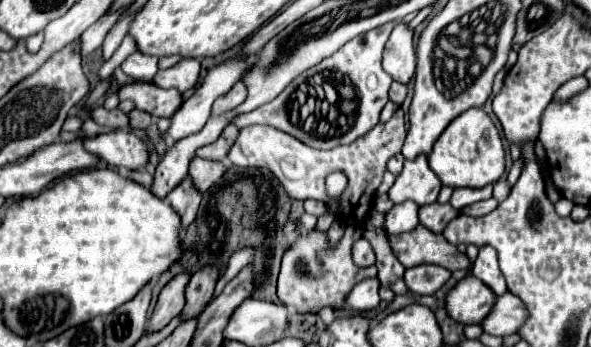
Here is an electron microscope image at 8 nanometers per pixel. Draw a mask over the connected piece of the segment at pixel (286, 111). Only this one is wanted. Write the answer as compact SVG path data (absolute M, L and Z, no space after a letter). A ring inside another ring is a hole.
M386 23L364 35L354 37L352 41L342 45L332 57L326 57L322 63L296 77L276 99L254 109L252 113L236 115L230 123L238 129L256 123L272 125L316 149L332 149L352 143L356 137L368 133L378 123L380 111L388 103L392 77L388 77L388 73L384 73L382 69L382 51L392 27L394 23ZM318 99L322 109L318 107Z

